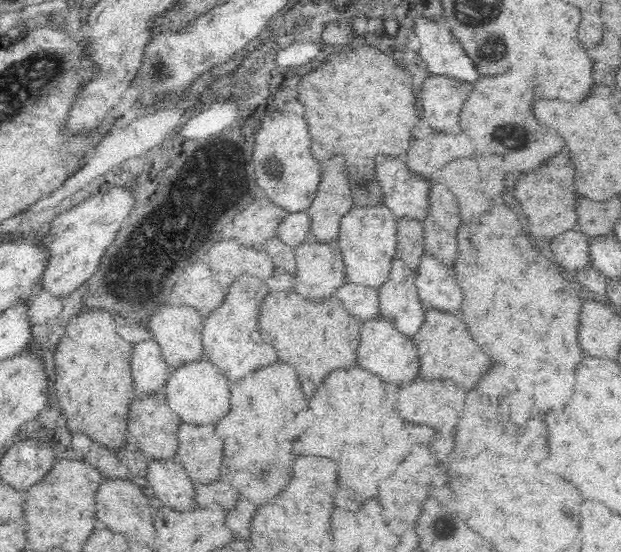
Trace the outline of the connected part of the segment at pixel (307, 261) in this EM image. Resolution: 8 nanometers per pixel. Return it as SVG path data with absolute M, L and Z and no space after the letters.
M305 239L295 247L295 259L295 289L305 297L329 297L347 281L336 243Z

